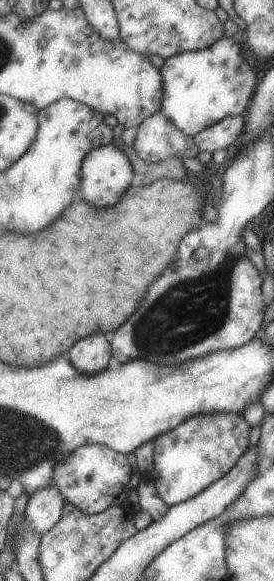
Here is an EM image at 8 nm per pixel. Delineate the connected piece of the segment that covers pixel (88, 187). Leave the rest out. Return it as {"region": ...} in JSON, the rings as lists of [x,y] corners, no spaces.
{"region":[[[100,146],[84,160],[83,197],[98,208],[116,206],[131,188],[134,174],[130,158],[118,146]]]}

